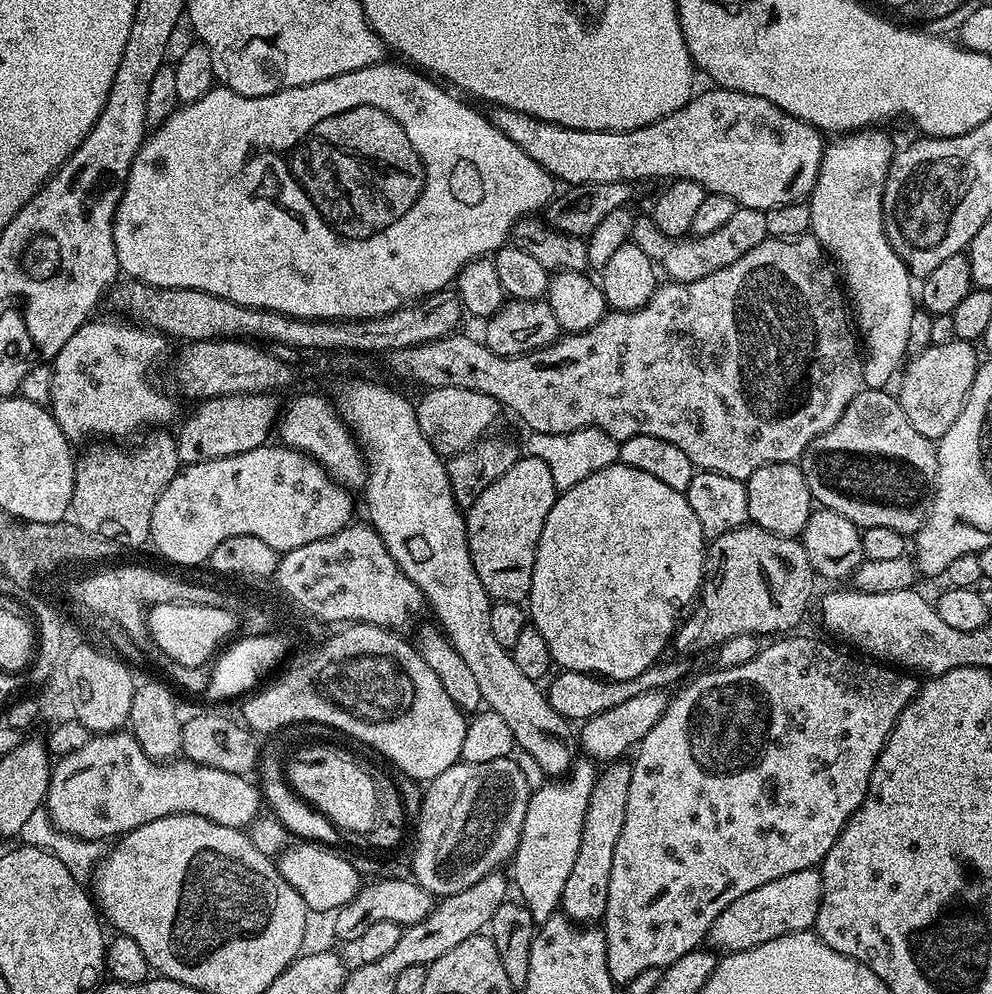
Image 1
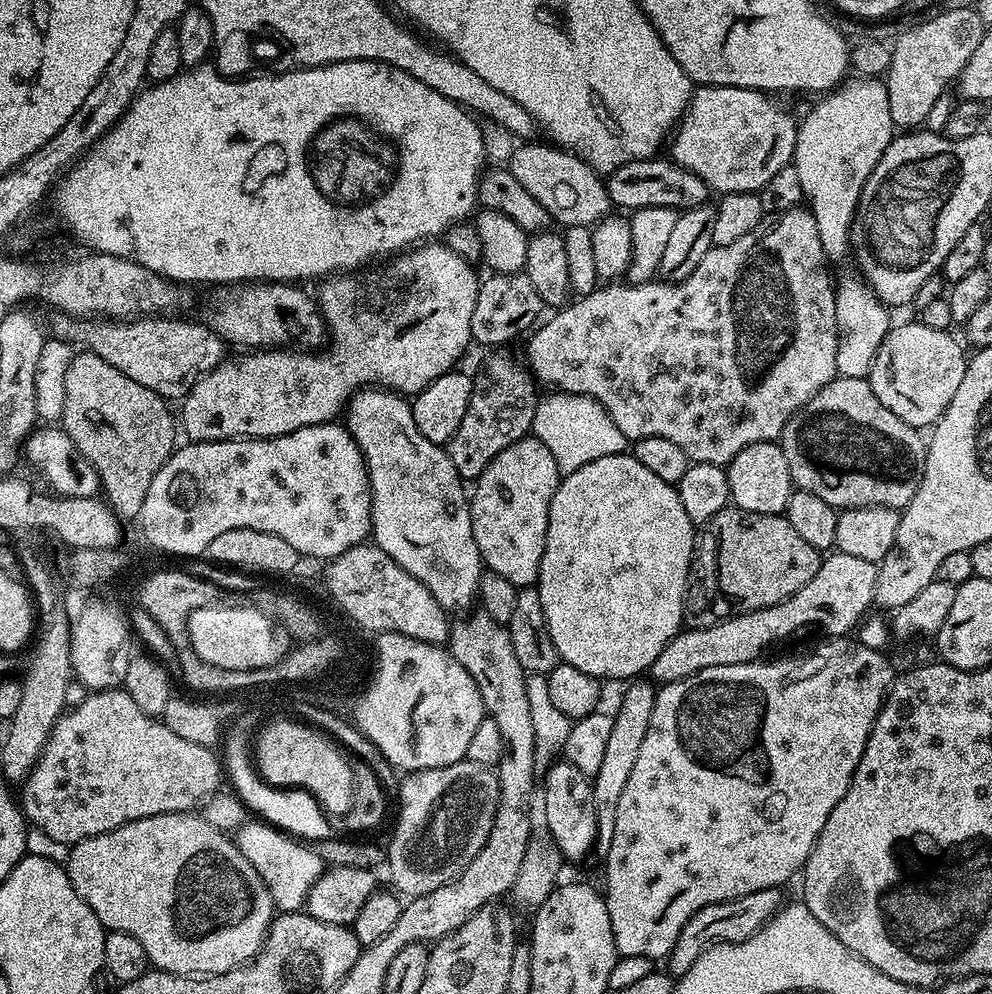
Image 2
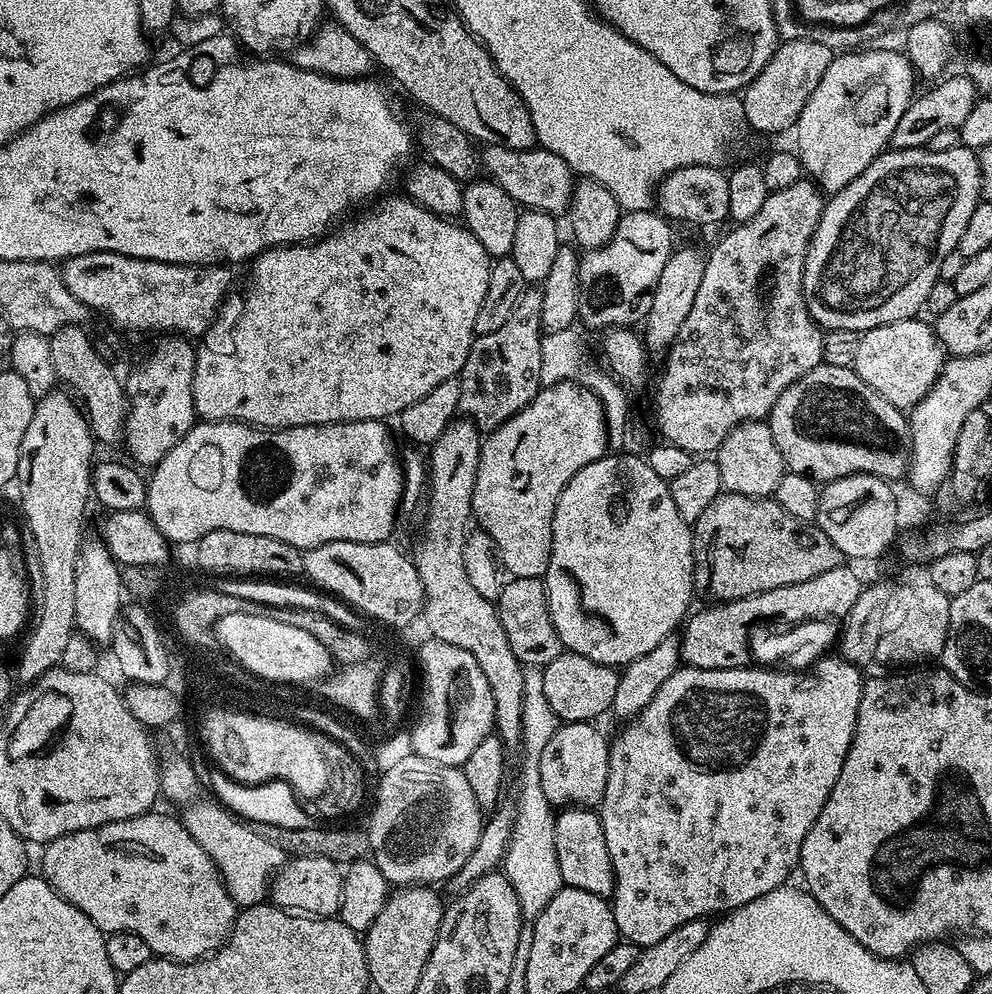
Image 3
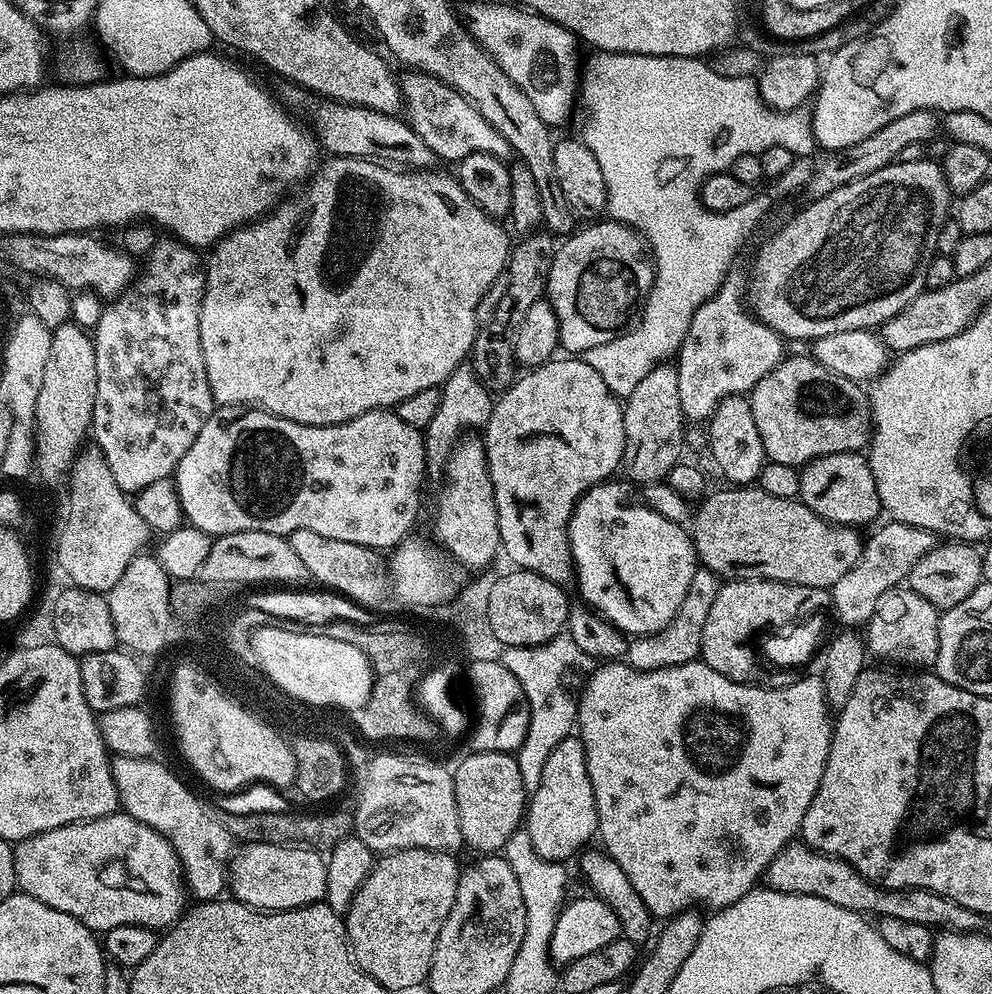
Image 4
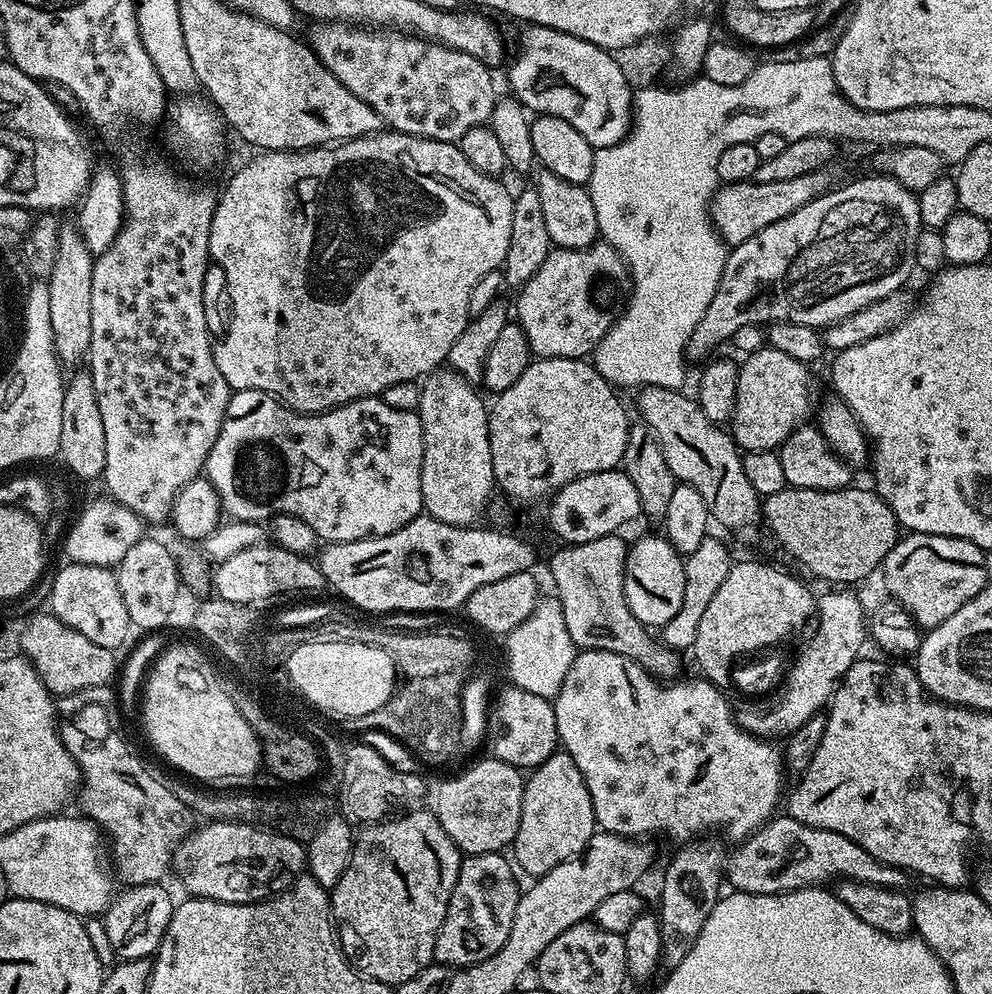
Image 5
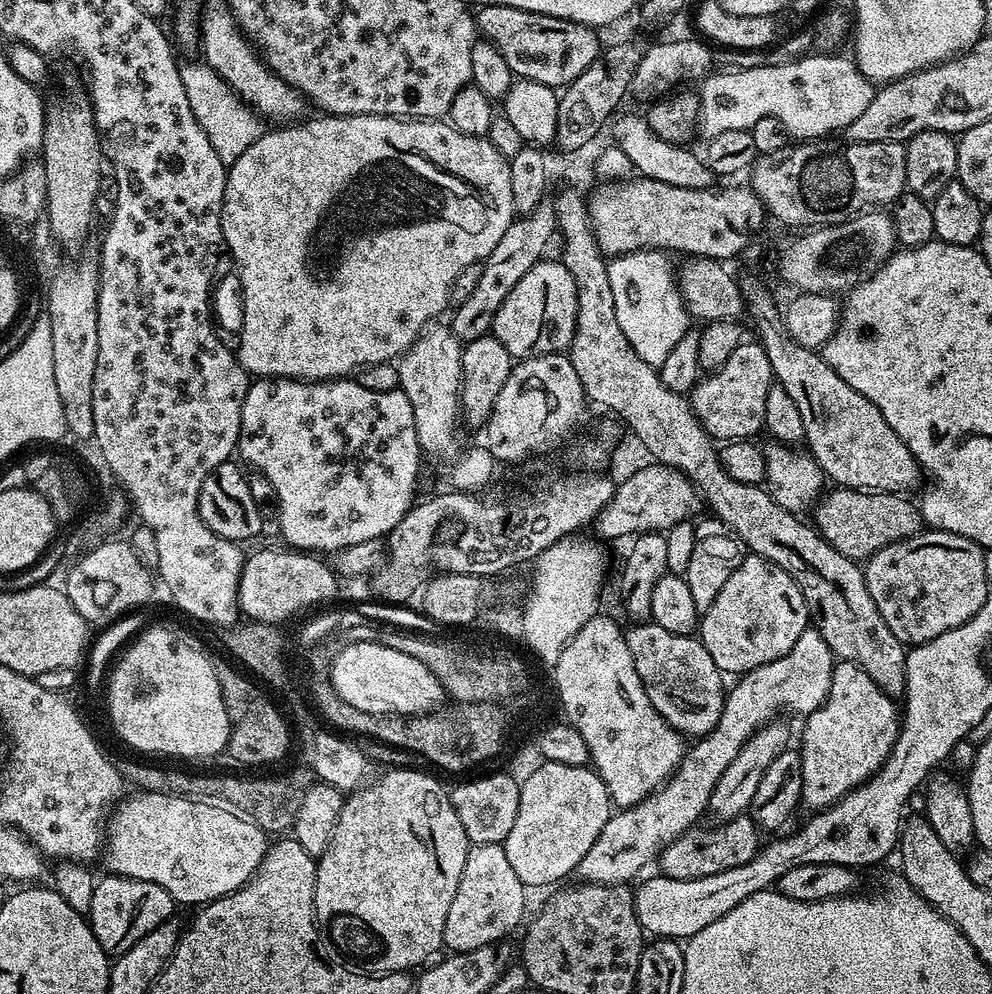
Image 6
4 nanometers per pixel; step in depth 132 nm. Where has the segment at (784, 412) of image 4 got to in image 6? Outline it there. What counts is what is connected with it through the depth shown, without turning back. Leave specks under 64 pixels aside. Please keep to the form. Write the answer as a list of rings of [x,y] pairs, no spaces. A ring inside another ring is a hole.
[[[745,342],[730,354],[730,358],[726,358],[718,371],[697,379],[690,393],[692,413],[713,441],[747,440],[764,428],[766,394],[770,394],[773,387],[774,377],[766,350],[759,342]]]

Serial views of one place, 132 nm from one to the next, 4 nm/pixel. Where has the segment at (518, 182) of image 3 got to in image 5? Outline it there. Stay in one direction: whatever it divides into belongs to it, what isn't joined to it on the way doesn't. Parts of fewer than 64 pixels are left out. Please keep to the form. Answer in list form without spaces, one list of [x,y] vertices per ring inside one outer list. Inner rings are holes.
[[[316,22],[306,35],[306,43],[321,62],[366,106],[373,108],[393,132],[405,132],[411,136],[430,138],[438,142],[455,144],[466,130],[487,125],[497,101],[496,84],[492,81],[493,69],[478,62],[462,50],[454,50],[445,44],[409,36],[406,32],[377,30],[371,26],[353,26],[339,22]]]

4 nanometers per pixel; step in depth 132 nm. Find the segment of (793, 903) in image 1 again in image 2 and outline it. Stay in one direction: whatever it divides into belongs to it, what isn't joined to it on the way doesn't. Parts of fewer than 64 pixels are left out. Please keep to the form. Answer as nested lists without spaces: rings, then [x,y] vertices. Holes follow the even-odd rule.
[[[780,888],[754,890],[754,894],[746,894],[737,900],[718,902],[698,910],[689,918],[686,926],[682,926],[678,942],[672,948],[672,955],[667,957],[667,971],[673,977],[682,977],[686,974],[686,970],[690,970],[690,966],[694,966],[694,962],[698,962],[698,958],[707,948],[712,948],[716,944],[746,942],[746,938],[758,934],[758,930],[762,930],[762,926],[770,923],[780,911],[782,907],[780,894],[782,894]]]

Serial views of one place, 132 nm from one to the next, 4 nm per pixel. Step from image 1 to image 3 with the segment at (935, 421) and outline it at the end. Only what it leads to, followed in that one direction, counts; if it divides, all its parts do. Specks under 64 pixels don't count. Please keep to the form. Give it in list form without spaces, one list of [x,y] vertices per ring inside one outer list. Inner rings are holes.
[[[920,318],[890,322],[863,333],[856,344],[851,367],[886,402],[901,410],[911,410],[934,386],[938,374],[944,369],[946,353],[931,323],[923,324]]]

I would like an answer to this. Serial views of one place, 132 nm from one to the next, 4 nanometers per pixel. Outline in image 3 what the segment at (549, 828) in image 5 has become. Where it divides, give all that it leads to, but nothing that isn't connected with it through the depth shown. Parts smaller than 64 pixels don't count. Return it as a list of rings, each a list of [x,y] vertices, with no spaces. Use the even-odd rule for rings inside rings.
[[[574,721],[572,723],[561,723],[556,729],[554,738],[542,750],[542,762],[538,762],[538,774],[542,774],[542,790],[546,798],[553,806],[596,806],[604,797],[606,790],[606,778],[610,774],[610,747],[609,737],[604,737],[596,729],[595,723],[586,721]]]

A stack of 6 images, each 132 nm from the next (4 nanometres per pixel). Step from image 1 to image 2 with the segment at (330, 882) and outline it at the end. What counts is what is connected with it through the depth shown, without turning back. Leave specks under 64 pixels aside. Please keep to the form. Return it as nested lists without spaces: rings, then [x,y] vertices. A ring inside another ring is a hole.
[[[253,822],[244,823],[234,832],[234,841],[238,850],[242,852],[242,858],[246,858],[246,862],[250,862],[250,866],[258,872],[262,878],[262,882],[270,890],[273,905],[275,905],[281,913],[301,911],[308,903],[308,895],[314,886],[314,882],[318,882],[318,878],[326,870],[324,860],[318,858],[315,847],[293,838],[287,832],[281,831],[269,823],[255,823],[256,824],[253,824]]]

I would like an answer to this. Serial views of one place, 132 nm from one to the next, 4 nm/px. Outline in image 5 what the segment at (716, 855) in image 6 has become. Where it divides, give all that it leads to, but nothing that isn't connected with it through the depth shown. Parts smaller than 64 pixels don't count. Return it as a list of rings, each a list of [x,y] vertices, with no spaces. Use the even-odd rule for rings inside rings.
[[[787,814],[777,815],[757,832],[739,841],[726,860],[726,880],[738,892],[755,896],[778,896],[800,888],[828,886],[842,880],[857,880],[883,888],[903,889],[906,873],[878,862],[874,854],[862,850],[858,842],[837,832],[806,826]]]

